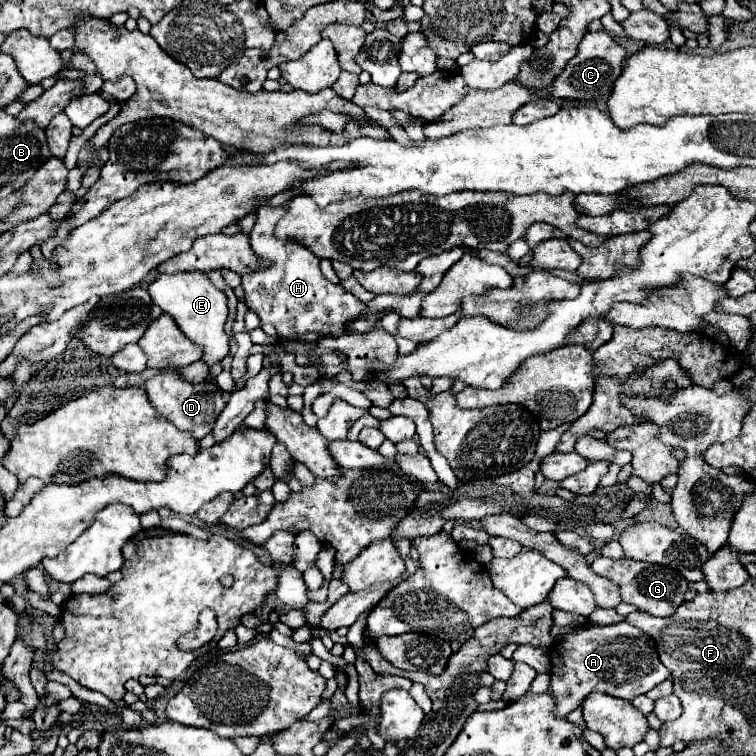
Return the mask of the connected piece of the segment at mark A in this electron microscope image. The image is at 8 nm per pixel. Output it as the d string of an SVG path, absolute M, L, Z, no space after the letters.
M627 621L605 627L579 627L563 641L551 645L551 663L549 693L557 701L557 717L567 717L569 711L595 691L631 701L671 677L669 669L659 661L655 641Z

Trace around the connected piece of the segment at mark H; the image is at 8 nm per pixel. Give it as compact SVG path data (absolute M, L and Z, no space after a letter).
M259 207L257 223L249 233L253 253L267 265L257 267L241 275L241 287L245 291L245 303L255 311L261 323L271 323L281 339L301 339L307 333L319 333L323 337L341 337L351 333L355 319L365 313L367 305L341 285L331 283L319 271L315 253L305 249L299 241L275 237L275 225L285 217L287 207Z

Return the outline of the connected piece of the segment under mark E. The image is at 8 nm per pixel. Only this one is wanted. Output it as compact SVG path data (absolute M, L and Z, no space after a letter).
M181 271L173 275L159 275L149 285L149 295L155 305L159 305L165 313L173 317L173 321L181 327L181 331L203 347L203 361L213 365L221 361L229 353L229 339L225 333L227 321L227 297L209 281L203 271Z

